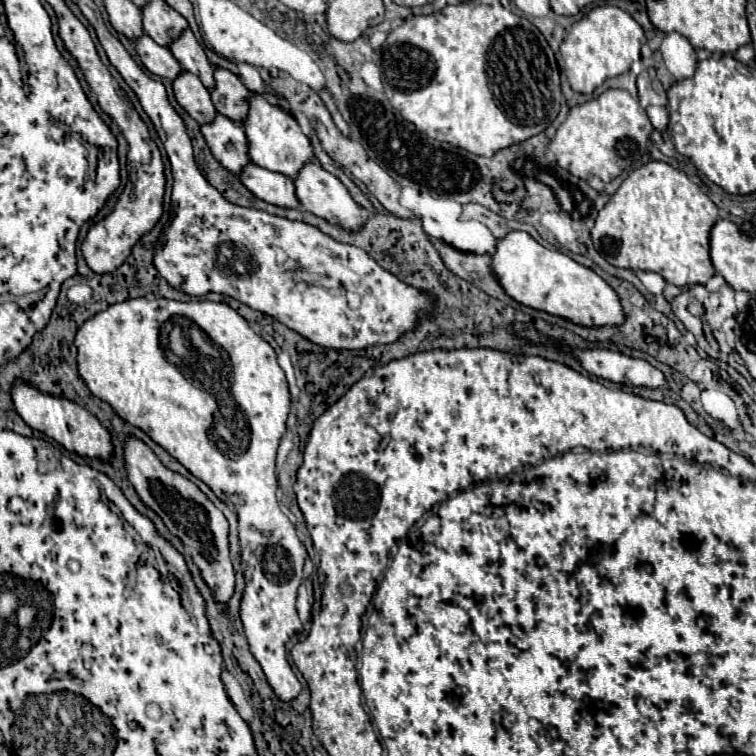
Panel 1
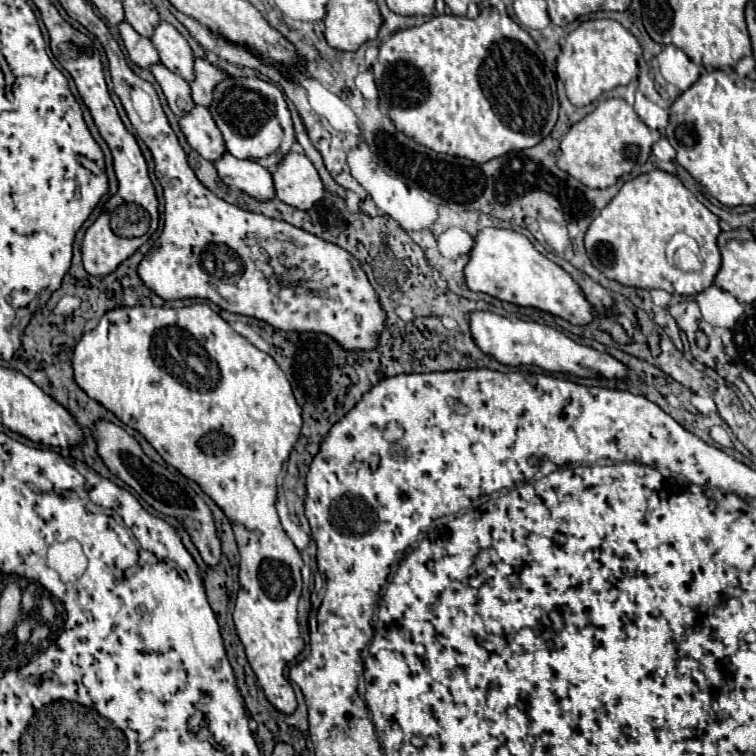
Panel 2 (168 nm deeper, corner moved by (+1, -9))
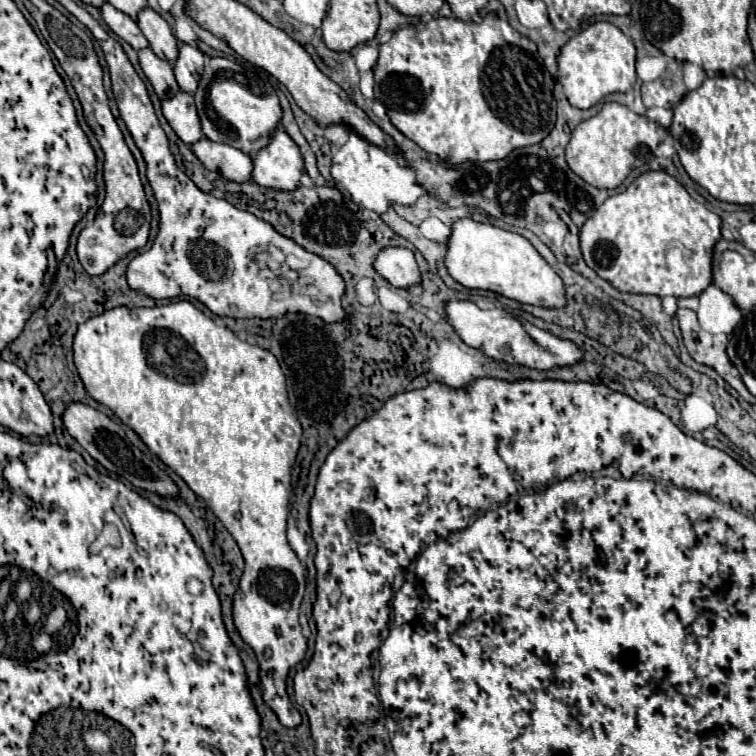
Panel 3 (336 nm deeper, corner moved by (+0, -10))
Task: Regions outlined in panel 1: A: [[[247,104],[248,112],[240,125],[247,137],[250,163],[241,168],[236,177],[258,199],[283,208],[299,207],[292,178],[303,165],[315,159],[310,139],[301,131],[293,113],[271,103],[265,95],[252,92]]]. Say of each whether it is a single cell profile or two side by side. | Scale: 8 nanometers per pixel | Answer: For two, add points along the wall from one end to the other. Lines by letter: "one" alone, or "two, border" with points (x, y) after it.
A: two, border (250, 162), (252, 161), (291, 178)

